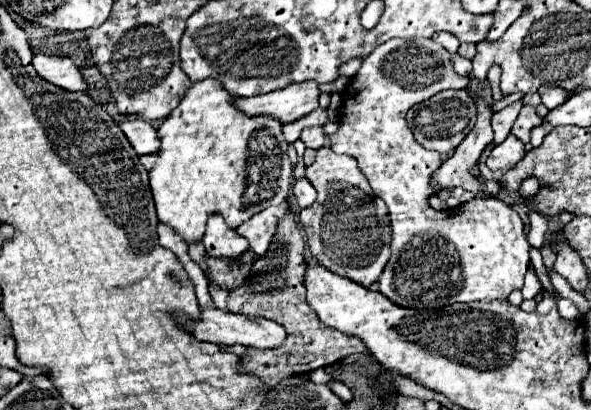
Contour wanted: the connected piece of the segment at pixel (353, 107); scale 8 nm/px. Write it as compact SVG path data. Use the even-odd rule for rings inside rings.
M397 38L397 40L387 40L385 44L377 46L377 48L363 60L359 72L353 76L351 84L349 84L347 90L343 92L341 110L339 110L341 128L331 136L331 150L337 152L337 154L353 156L353 158L357 160L357 164L359 164L359 170L361 170L361 172L365 174L365 178L369 180L369 184L371 184L371 188L373 188L373 194L381 196L381 198L385 200L387 208L389 208L389 218L391 218L391 228L393 228L391 258L389 258L389 262L387 262L383 274L379 276L379 292L385 294L391 302L395 302L395 304L399 304L399 306L409 306L409 308L433 308L433 306L437 306L437 308L439 308L439 306L445 306L445 304L451 304L451 302L473 302L473 300L507 298L511 290L523 286L523 276L525 276L525 272L527 272L527 268L529 268L529 242L527 242L527 238L525 238L525 224L523 224L521 216L513 210L513 206L505 204L505 202L499 200L499 198L473 198L473 200L469 200L469 202L465 202L465 204L459 204L457 208L443 210L443 214L441 214L441 212L435 212L435 210L427 204L427 198L435 192L433 186L431 186L431 182L429 182L429 174L431 174L433 170L437 170L437 166L441 166L441 154L435 152L435 150L425 150L421 144L417 144L417 140L413 138L413 132L409 130L409 126L407 126L407 122L405 122L405 114L407 114L407 110L409 110L413 104L423 102L423 100L431 98L433 94L437 94L437 92L441 92L441 90L447 90L447 88L453 88L453 90L457 90L457 88L467 88L467 84L469 84L469 78L467 78L467 76L455 74L455 70L453 70L453 66L451 66L451 60L449 60L449 52L447 52L443 46L439 46L439 44L419 44L419 42L415 42L415 40L399 40L399 38ZM477 236L483 238L483 248L477 248L479 242L473 240L473 238L477 238ZM443 238L445 238L447 242L451 242L451 240L465 240L465 244L459 244L459 246L457 246L457 244L445 244Z

